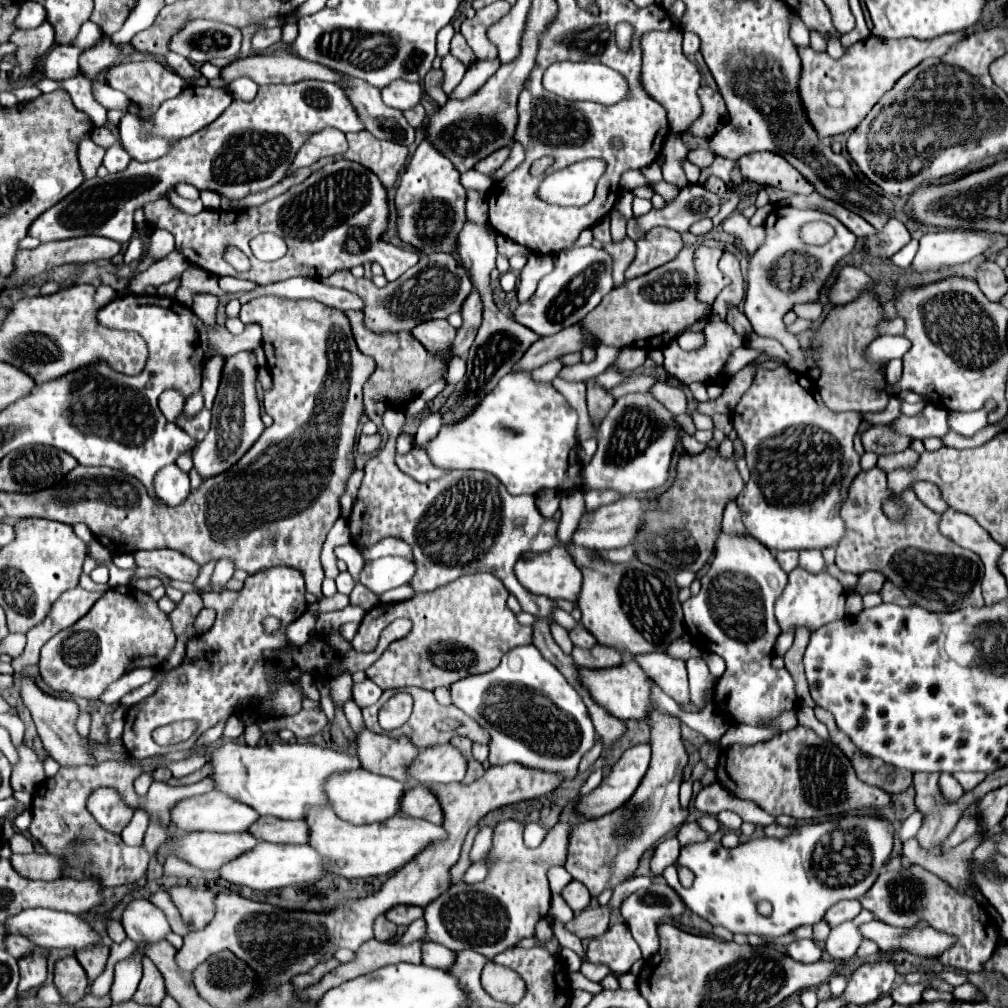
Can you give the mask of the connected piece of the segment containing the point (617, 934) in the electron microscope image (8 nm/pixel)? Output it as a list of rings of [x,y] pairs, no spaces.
[[[614,924],[602,936],[590,940],[586,958],[594,964],[608,966],[614,974],[626,974],[636,960],[642,960],[642,952],[628,926]]]

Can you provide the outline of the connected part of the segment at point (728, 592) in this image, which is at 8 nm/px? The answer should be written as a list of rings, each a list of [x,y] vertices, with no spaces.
[[[724,530],[718,532],[714,542],[714,560],[708,572],[700,578],[698,596],[688,598],[682,604],[686,630],[696,646],[704,646],[718,654],[726,662],[726,672],[720,676],[714,688],[714,702],[730,718],[730,722],[758,726],[760,720],[772,718],[782,710],[794,710],[798,698],[794,692],[794,680],[786,670],[776,670],[770,666],[772,648],[780,634],[780,626],[774,618],[774,602],[788,584],[786,572],[776,562],[774,554],[752,536],[728,536]]]

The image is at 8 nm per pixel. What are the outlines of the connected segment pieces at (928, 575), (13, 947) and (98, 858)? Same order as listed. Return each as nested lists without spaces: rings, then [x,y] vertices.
[[[880,468],[860,472],[856,480],[852,480],[846,502],[840,508],[846,534],[836,546],[836,566],[852,574],[876,570],[884,574],[886,580],[896,584],[914,606],[928,612],[954,612],[968,606],[984,606],[980,590],[984,566],[980,556],[976,556],[972,550],[960,548],[946,536],[940,536],[940,516],[920,504],[920,500],[912,496],[909,490],[900,496],[907,508],[904,518],[890,520],[882,510],[882,504],[888,497],[887,474]]]
[[[8,936],[8,940],[4,942],[4,950],[14,958],[22,958],[24,954],[30,954],[34,950],[34,942],[28,942],[22,936]]]
[[[104,762],[104,764],[98,764],[98,766],[60,768],[54,778],[44,780],[36,788],[34,798],[32,798],[32,806],[30,806],[32,824],[30,824],[28,830],[42,844],[42,848],[48,854],[62,858],[62,862],[64,862],[64,874],[62,876],[64,878],[74,878],[74,880],[96,878],[102,888],[112,888],[112,886],[138,882],[146,874],[148,860],[150,860],[146,848],[144,846],[126,846],[122,836],[104,830],[100,824],[96,824],[94,816],[88,812],[86,802],[88,802],[88,796],[96,788],[112,784],[112,788],[116,792],[120,792],[122,800],[132,810],[142,808],[148,814],[150,820],[152,818],[160,820],[160,824],[164,824],[164,828],[168,828],[168,824],[170,824],[168,822],[168,812],[176,802],[212,790],[212,782],[208,782],[208,780],[200,780],[192,786],[182,786],[182,788],[172,788],[172,786],[166,786],[162,782],[152,782],[146,796],[136,796],[132,782],[144,770],[154,770],[154,768],[152,766],[140,768],[140,766],[118,764],[118,762]]]

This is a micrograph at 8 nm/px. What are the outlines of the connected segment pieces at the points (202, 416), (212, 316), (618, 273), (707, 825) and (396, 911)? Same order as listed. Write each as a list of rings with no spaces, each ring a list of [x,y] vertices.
[[[204,408],[196,418],[192,418],[192,420],[186,420],[184,416],[180,416],[178,420],[176,420],[176,424],[184,430],[184,432],[188,432],[192,438],[196,438],[198,442],[200,440],[204,440],[204,436],[208,434],[208,430],[210,430],[210,412]]]
[[[194,294],[192,310],[206,324],[214,324],[214,320],[216,320],[216,308],[218,308],[218,296],[214,296],[214,294]]]
[[[626,236],[620,242],[608,244],[606,250],[614,258],[614,284],[620,284],[620,282],[624,282],[624,270],[630,266],[630,262],[636,256],[636,242]]]
[[[700,816],[696,820],[696,824],[706,832],[706,834],[714,834],[718,830],[718,820],[714,816]]]
[[[398,904],[396,908],[390,908],[386,912],[386,918],[398,926],[410,926],[416,918],[422,918],[422,908],[420,906],[406,906]]]

